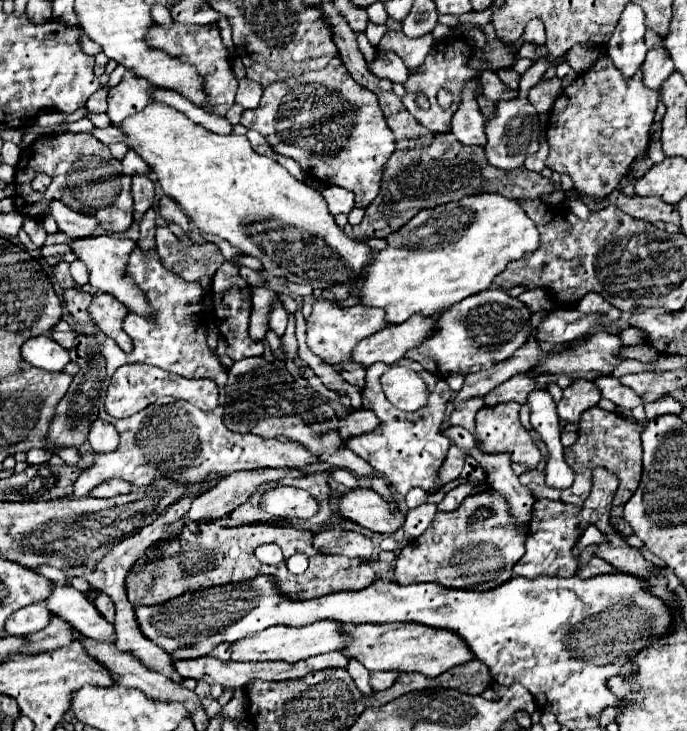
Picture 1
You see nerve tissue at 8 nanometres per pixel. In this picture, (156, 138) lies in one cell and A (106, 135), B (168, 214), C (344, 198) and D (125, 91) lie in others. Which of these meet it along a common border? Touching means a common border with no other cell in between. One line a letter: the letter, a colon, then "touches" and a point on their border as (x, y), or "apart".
A: touches (122, 134)
B: touches (178, 206)
C: touches (325, 203)
D: touches (134, 113)

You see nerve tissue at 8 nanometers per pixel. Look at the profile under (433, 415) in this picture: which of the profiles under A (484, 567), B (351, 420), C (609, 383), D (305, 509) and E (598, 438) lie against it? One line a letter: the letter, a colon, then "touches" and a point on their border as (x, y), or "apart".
A: apart
B: touches (368, 431)
C: apart
D: apart
E: apart

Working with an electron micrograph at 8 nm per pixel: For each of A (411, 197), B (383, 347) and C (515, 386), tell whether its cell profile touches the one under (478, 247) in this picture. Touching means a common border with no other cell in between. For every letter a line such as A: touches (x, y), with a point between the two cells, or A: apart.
A: touches (448, 203)
B: touches (410, 317)
C: apart

